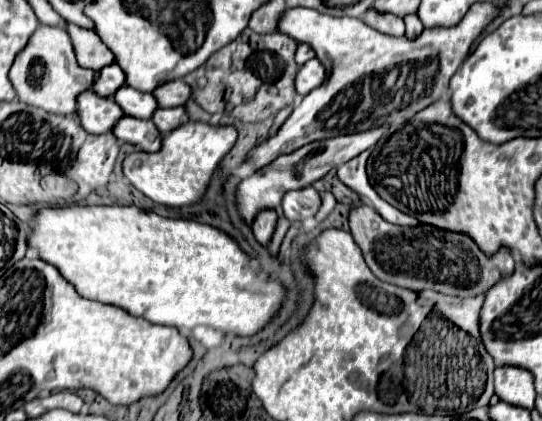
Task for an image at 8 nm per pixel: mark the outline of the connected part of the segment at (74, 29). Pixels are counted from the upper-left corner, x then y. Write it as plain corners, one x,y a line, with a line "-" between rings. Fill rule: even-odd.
67,24
67,34
71,36
71,44
75,48
75,58
83,68
97,72
103,66
109,66
115,62
111,50
101,42
99,36
95,36
93,30
79,28
75,24

